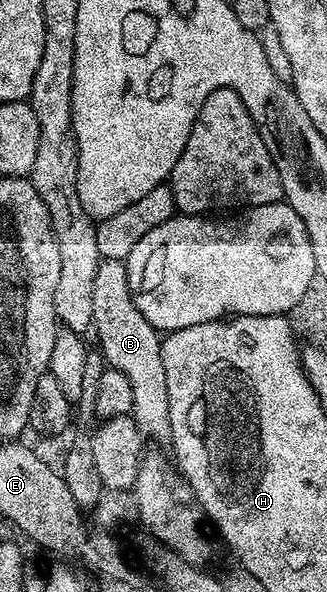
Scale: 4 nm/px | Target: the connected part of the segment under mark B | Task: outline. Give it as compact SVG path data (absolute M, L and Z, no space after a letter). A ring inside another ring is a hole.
M99 261L96 280L92 284L93 329L98 330L100 351L105 365L111 370L124 372L128 384L132 384L132 408L130 414L139 435L147 434L154 442L170 442L170 417L168 416L168 380L164 376L162 338L148 320L136 308L132 292L128 288L128 272L125 261Z

